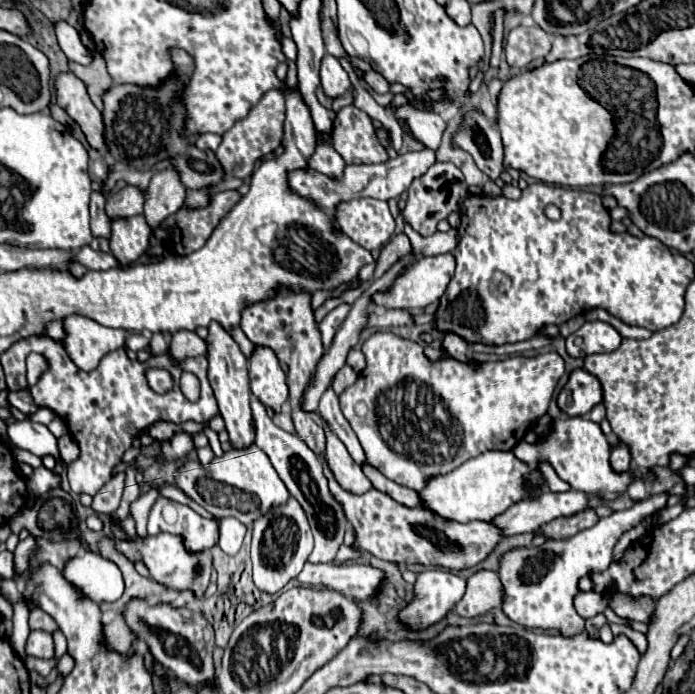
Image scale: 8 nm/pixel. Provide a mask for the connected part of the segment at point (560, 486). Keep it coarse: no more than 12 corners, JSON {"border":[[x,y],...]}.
{"border":[[547,462],[539,464],[553,492],[567,492],[571,486],[563,482]]}

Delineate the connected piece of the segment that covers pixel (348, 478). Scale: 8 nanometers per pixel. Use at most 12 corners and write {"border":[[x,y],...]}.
{"border":[[325,426],[327,466],[351,494],[371,490],[345,444]]}

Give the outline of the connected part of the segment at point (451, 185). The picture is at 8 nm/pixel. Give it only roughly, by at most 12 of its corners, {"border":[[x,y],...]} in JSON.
{"border":[[437,162],[407,192],[403,220],[421,236],[459,210],[463,172]]}

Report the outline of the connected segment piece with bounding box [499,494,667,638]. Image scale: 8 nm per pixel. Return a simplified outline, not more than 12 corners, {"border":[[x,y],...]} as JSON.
{"border":[[667,494],[601,518],[569,540],[501,560],[503,612],[571,638],[577,580],[611,564],[623,532]]}

